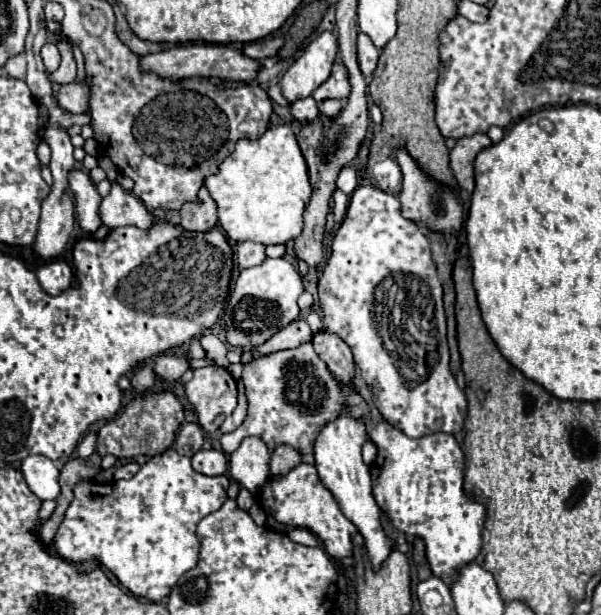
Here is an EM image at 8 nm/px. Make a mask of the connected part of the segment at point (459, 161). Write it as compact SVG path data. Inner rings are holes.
M472 135L472 137L462 137L456 141L454 149L450 151L450 169L460 185L460 189L472 193L474 189L474 159L476 155L490 147L492 141L488 135Z

